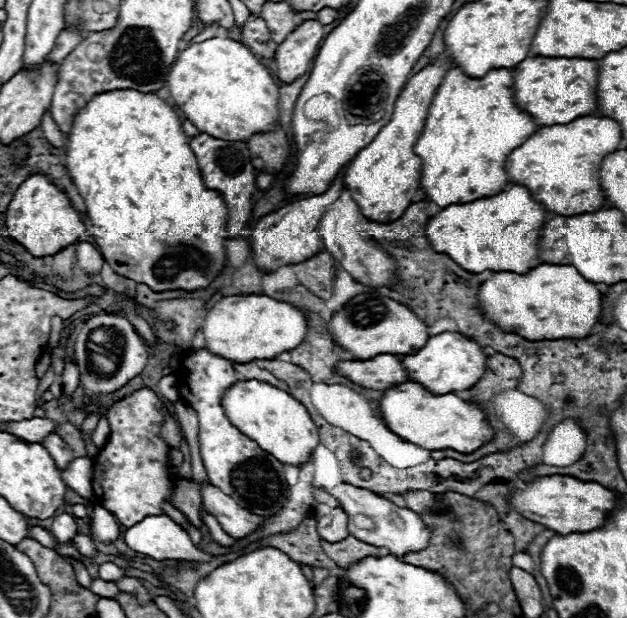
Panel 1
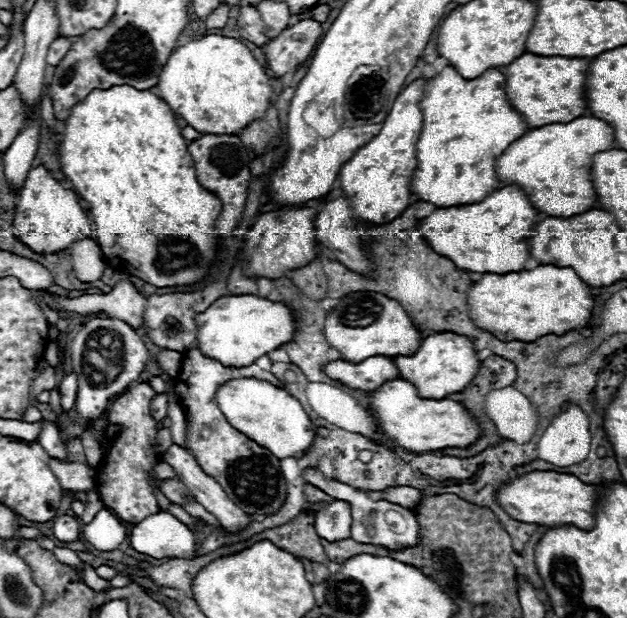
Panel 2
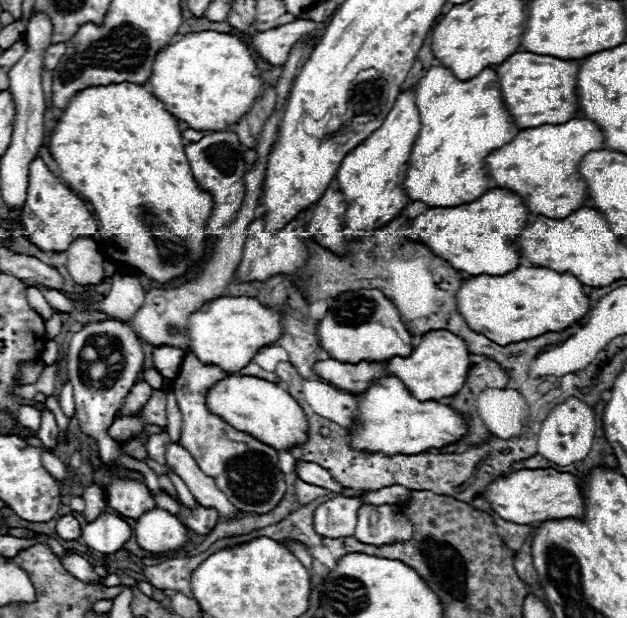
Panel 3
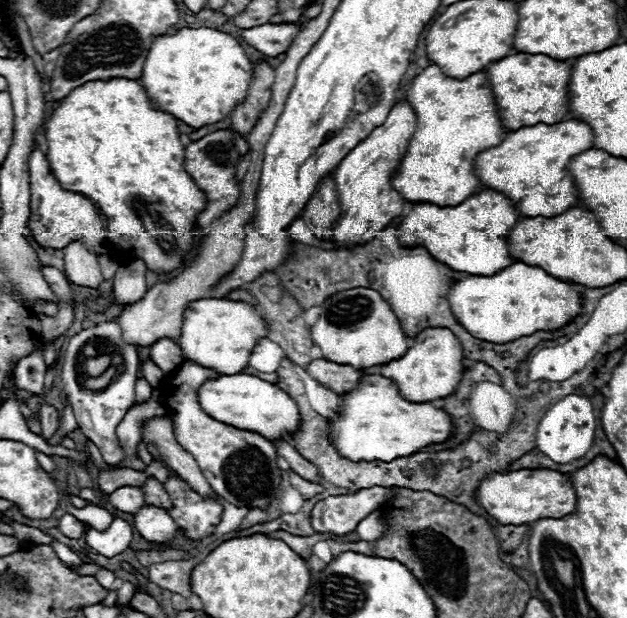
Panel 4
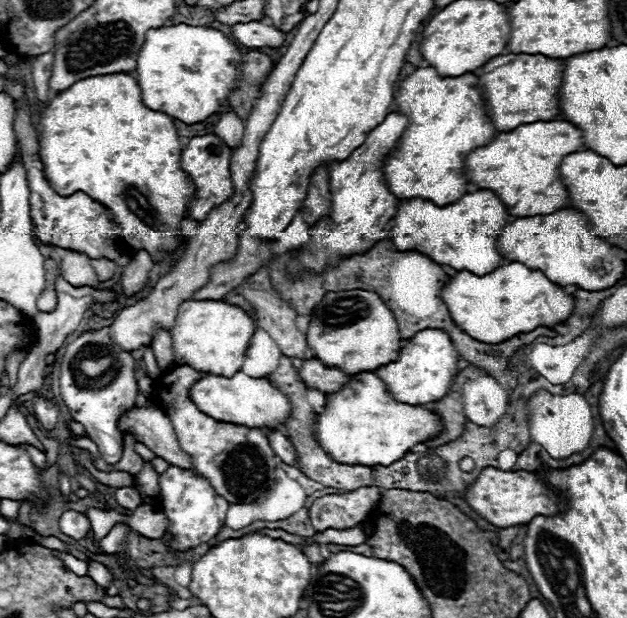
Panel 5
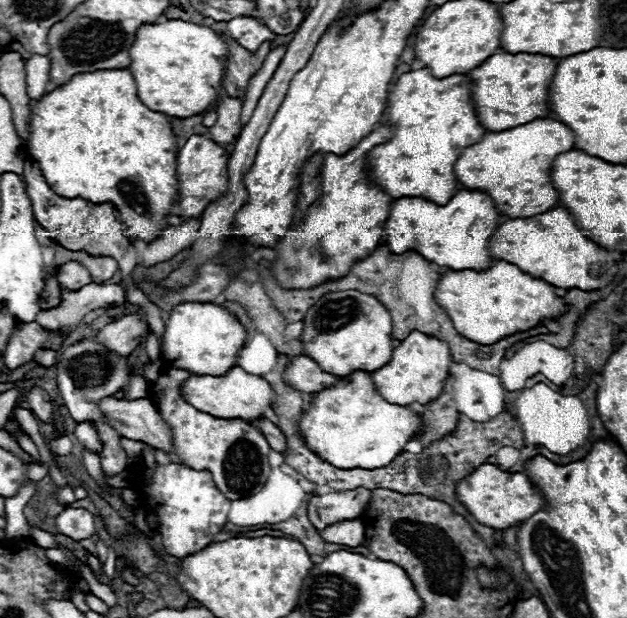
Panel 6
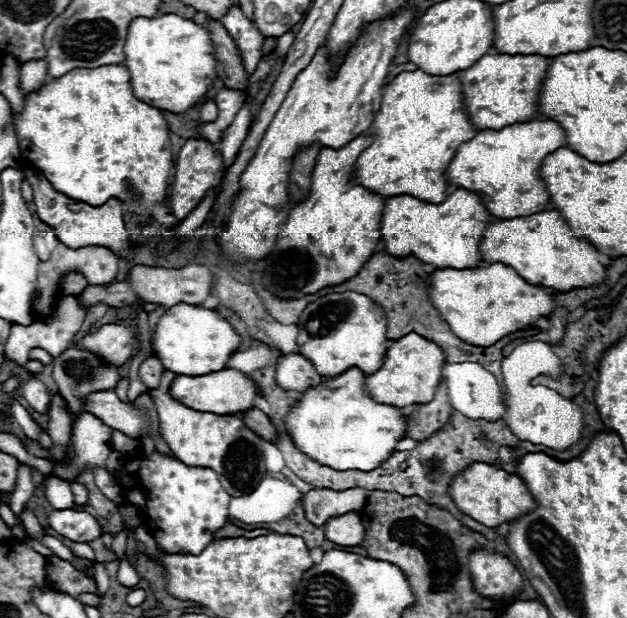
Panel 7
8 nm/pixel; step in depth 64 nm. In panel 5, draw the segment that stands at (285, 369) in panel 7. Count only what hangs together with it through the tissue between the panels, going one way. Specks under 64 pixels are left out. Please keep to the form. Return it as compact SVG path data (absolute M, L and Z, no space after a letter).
M310 358L302 362L300 378L306 386L318 386L318 390L338 392L352 380L352 374L346 374L338 368L330 368L322 364L318 358Z

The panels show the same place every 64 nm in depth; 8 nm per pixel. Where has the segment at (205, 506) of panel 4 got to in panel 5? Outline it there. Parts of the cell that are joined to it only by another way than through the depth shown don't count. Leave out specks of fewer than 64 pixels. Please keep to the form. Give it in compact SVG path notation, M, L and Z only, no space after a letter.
M170 466L160 476L160 492L162 492L162 512L170 520L168 534L172 536L170 540L172 550L186 550L202 542L208 542L224 526L226 510L230 504L214 492L214 488L206 478L196 478L186 470Z

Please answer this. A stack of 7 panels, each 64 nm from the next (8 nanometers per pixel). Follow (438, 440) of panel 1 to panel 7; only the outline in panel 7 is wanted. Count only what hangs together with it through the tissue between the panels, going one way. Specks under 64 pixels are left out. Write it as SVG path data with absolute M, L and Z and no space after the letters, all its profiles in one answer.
M352 368L348 372L342 372L326 382L322 382L316 388L310 388L304 392L304 398L290 410L286 416L286 430L296 442L296 446L314 458L316 462L322 462L324 466L330 466L334 470L374 470L382 466L394 452L396 444L406 436L406 416L400 414L400 408L390 404L374 402L366 388L366 374L358 368Z

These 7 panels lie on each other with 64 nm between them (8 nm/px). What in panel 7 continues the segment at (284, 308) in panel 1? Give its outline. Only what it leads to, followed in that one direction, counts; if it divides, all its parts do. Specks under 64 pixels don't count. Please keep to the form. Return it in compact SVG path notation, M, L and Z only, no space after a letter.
M176 304L174 308L166 310L164 316L158 320L154 334L154 356L166 370L186 376L204 376L224 370L238 346L238 332L232 328L230 322L222 318L218 310L192 304Z

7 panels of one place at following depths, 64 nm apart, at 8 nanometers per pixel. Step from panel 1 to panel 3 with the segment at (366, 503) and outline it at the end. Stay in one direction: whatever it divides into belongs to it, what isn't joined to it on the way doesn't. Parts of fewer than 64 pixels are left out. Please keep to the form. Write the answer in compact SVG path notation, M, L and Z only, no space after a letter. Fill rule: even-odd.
M302 462L302 464L298 464L296 474L298 474L298 478L300 478L300 480L304 480L304 482L308 482L308 484L314 484L314 486L326 488L326 490L330 490L330 492L338 494L338 496L354 498L352 494L348 494L348 492L346 492L346 488L344 488L344 486L340 486L336 480L332 480L332 478L330 478L330 474L328 474L324 468L320 468L318 464ZM362 504L358 508L358 522L354 538L364 544L394 544L412 540L412 522L404 516L398 504Z

